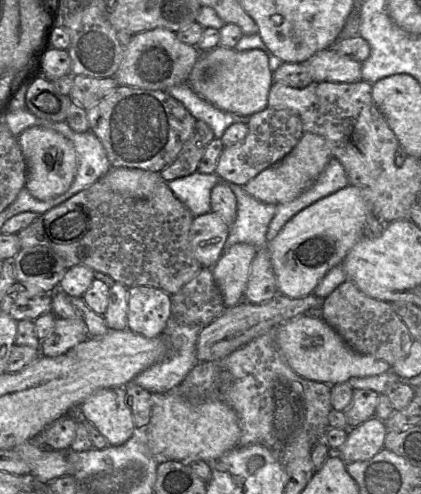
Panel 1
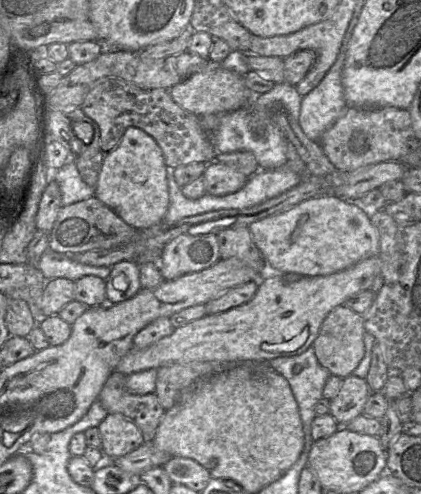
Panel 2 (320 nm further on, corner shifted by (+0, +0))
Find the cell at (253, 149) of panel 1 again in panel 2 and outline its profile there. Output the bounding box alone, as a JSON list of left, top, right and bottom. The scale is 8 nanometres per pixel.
[203,161,248,196]

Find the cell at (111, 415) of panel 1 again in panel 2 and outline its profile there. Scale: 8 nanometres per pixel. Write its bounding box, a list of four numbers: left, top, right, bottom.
[98,413,144,460]

